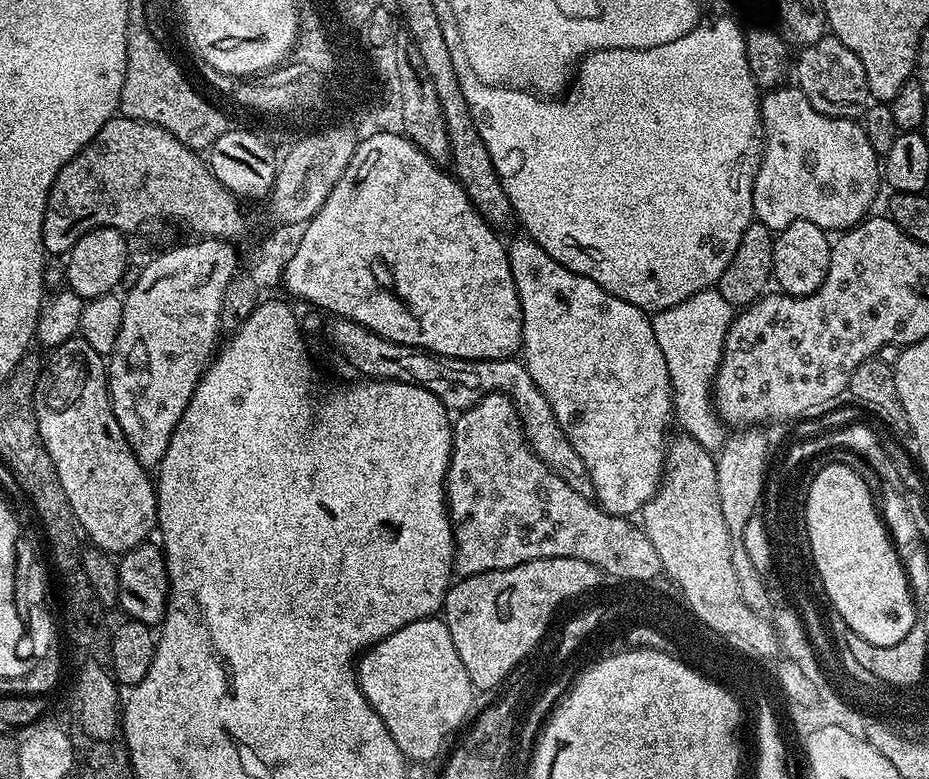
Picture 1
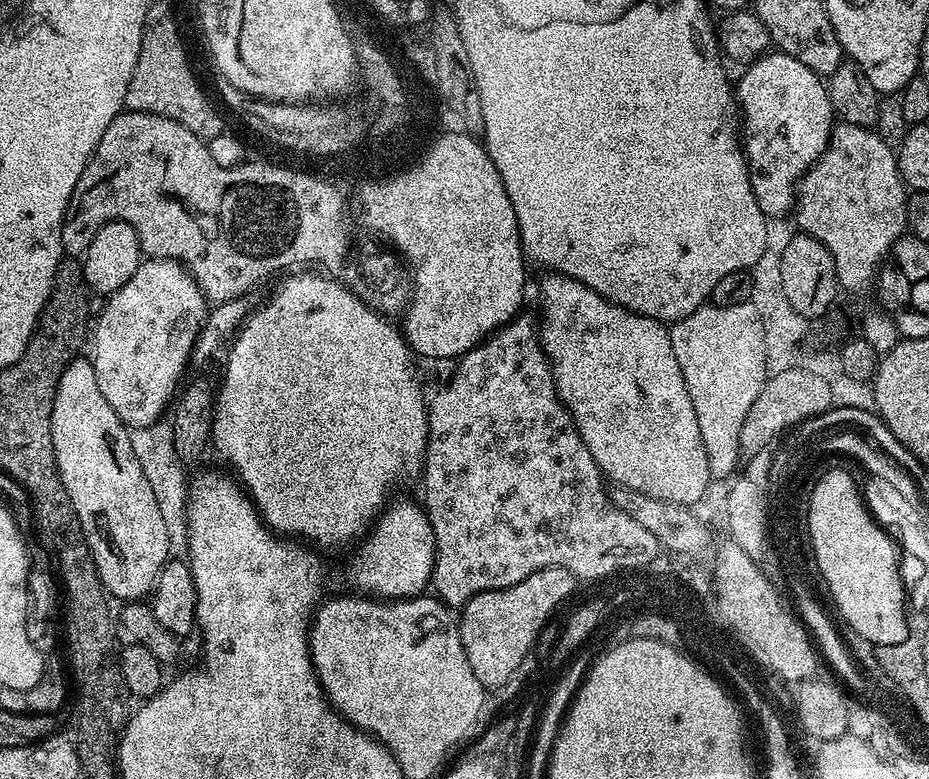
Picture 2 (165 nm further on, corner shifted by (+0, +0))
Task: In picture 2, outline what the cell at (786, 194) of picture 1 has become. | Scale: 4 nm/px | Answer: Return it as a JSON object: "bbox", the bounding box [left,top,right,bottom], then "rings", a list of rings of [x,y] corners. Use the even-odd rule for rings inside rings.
{"bbox":[734,50,834,217],"rings":[[[769,50],[747,65],[734,84],[736,102],[742,117],[742,147],[748,160],[748,177],[754,198],[765,217],[784,216],[797,203],[797,189],[814,161],[828,149],[828,140],[834,127],[832,103],[825,81],[810,66],[802,66],[798,58],[779,50]]]}

